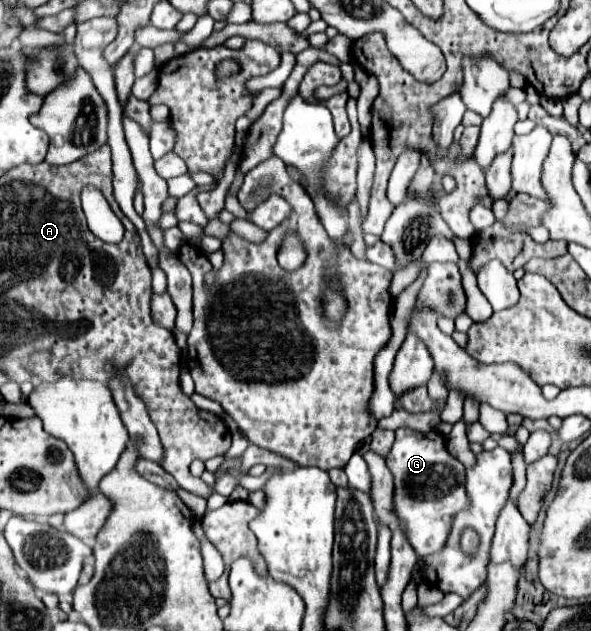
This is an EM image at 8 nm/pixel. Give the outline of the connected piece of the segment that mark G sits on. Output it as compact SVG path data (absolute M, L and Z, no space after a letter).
M399 428L395 434L395 444L387 454L387 466L395 478L393 512L417 556L429 556L445 546L453 516L467 506L465 466L447 452L443 436L435 430L423 434L411 428Z

